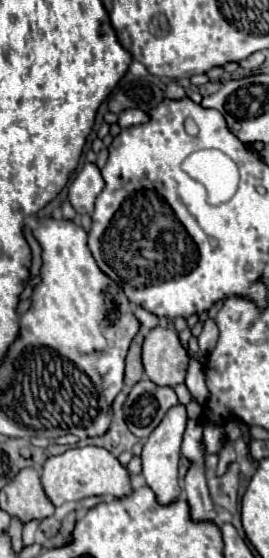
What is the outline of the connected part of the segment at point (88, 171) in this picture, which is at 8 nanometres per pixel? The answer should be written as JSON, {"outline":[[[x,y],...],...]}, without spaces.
{"outline":[[[86,163],[68,187],[68,201],[78,215],[84,215],[84,213],[90,215],[94,211],[94,201],[102,191],[102,187],[104,187],[104,181],[102,181],[100,169],[94,163]]]}

